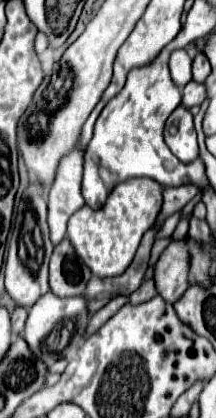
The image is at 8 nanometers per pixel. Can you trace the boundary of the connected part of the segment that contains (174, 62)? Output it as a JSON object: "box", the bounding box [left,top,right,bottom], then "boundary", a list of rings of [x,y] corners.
{"box":[170,49,192,89],"boundary":[[[176,49],[170,55],[170,75],[180,89],[192,81],[192,59],[184,49]]]}

